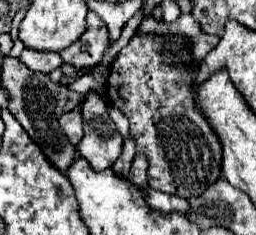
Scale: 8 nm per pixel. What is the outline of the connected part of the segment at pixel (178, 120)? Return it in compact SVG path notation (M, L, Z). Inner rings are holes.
M154 33L132 37L110 69L108 97L116 93L112 105L128 117L136 149L148 157L148 185L156 191L190 199L222 177L222 145L202 111L194 107L188 59L182 75L180 69L164 59L166 45L162 43L166 43L166 37Z

